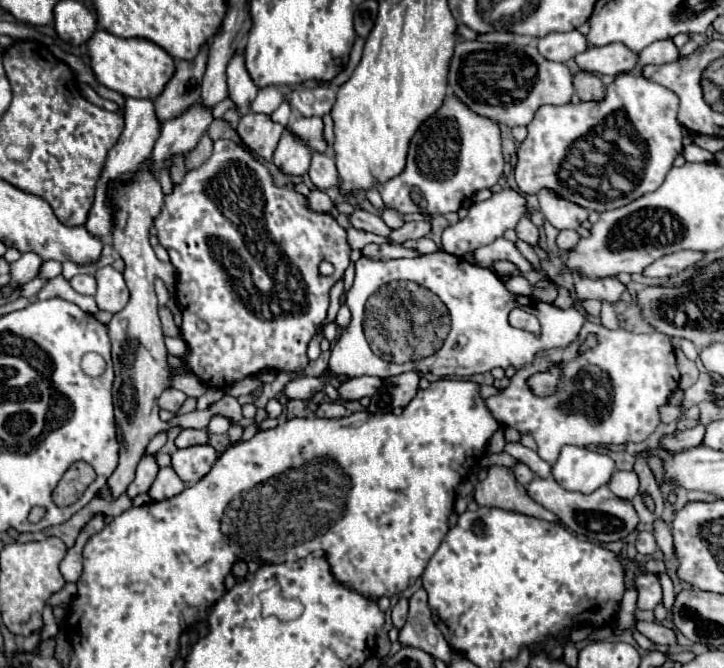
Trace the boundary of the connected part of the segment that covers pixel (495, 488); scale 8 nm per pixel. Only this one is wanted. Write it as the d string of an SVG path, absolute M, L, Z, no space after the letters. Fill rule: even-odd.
M491 466L487 476L475 486L475 502L479 506L499 506L505 510L515 510L525 516L535 516L549 522L559 522L559 518L533 502L527 490L515 480L513 470L505 466Z

